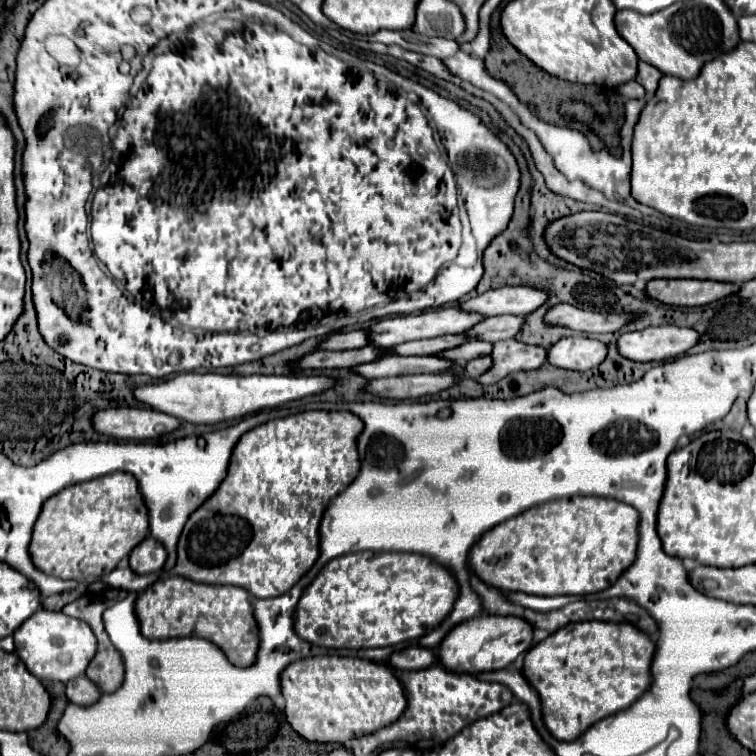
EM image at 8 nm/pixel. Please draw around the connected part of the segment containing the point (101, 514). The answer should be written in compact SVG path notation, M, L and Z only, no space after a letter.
M110 473L66 487L44 503L40 519L34 525L30 557L40 571L60 579L100 577L110 573L148 535L148 507L136 477L130 473Z

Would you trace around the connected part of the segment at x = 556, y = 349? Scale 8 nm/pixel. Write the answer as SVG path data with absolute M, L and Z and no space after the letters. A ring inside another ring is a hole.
M578 335L560 339L552 349L548 349L548 363L562 369L588 371L592 367L598 367L606 359L606 355L608 355L606 343Z

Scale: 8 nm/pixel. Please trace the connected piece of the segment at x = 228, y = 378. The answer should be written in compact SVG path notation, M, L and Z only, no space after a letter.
M180 373L174 379L162 383L142 385L134 391L136 401L150 405L156 411L174 415L188 423L220 423L228 419L240 419L262 409L278 407L288 401L296 401L308 395L332 389L336 379L324 375L218 375L218 373Z

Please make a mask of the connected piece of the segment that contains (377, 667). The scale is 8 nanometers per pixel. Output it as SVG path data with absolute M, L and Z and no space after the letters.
M306 657L282 673L288 723L308 741L344 743L392 725L406 711L406 691L394 669L382 661L360 657Z

